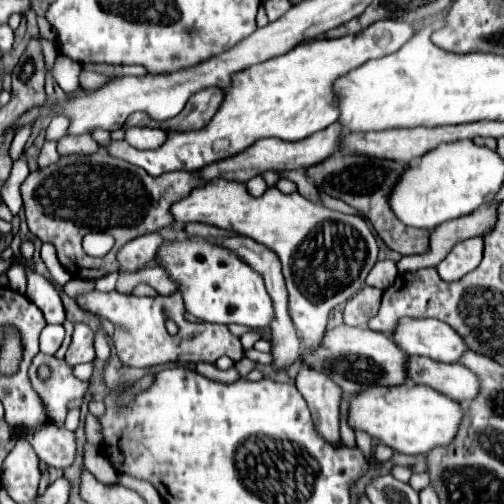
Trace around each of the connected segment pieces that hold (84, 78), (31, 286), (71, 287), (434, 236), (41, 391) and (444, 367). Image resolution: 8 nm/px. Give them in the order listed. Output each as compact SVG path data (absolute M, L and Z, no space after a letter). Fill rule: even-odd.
M81 72L81 76L79 76L79 84L81 84L81 88L99 88L99 86L103 86L107 82L107 78L105 76L101 76L101 74L97 74L97 72Z
M17 256L11 258L11 266L15 266L15 264L21 264L25 268L25 276L27 276L25 295L41 308L41 312L45 314L47 324L63 324L66 314L65 310L63 310L63 304L61 304L61 297L54 284L49 279L31 270Z
M71 278L71 282L67 282L63 286L63 292L69 298L77 298L77 296L81 296L81 292L91 292L93 288L95 288L93 280L75 280L75 278Z
M491 204L491 206L481 206L475 212L443 222L437 228L431 230L431 238L429 238L429 250L423 254L415 254L415 256L403 256L397 262L399 272L411 272L411 270L419 270L419 268L427 268L427 266L437 266L441 258L445 258L445 254L461 240L471 238L471 236L479 236L481 230L487 230L493 220L495 220L495 210L499 204Z
M39 352L33 358L28 370L33 388L43 400L47 420L61 426L67 416L67 404L75 398L83 398L87 392L87 382L81 382L73 376L73 368L65 364L65 360L57 360L53 356L45 356ZM47 364L51 368L51 376L47 380L39 378L39 368Z
M409 356L405 368L413 384L429 386L461 404L473 400L479 392L477 376L461 364L443 364L423 356Z

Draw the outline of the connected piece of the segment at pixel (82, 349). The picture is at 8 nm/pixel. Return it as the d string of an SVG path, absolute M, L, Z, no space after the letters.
M75 324L73 340L69 344L69 350L65 354L67 364L77 366L81 362L93 362L95 360L95 350L93 350L93 332L87 324Z

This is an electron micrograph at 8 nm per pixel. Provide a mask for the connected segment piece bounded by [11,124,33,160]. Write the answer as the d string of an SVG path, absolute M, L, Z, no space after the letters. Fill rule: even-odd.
M33 124L25 126L23 130L19 130L19 132L15 134L15 138L13 138L13 142L11 142L11 158L13 158L13 160L19 160L19 156L21 156L21 152L23 152L23 146L25 146L29 134L31 134L31 126L33 126Z

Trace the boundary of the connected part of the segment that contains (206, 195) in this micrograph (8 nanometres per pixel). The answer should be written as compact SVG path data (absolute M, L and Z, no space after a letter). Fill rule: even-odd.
M211 180L205 186L193 188L191 194L185 196L185 200L177 200L171 206L171 216L175 222L183 222L183 224L203 222L203 224L211 224L217 228L233 230L233 232L249 236L249 238L265 244L273 252L277 252L277 256L281 258L281 264L283 264L283 276L285 276L287 290L289 290L289 314L293 318L293 324L295 324L299 336L303 338L303 348L317 348L321 344L323 332L327 328L329 312L335 306L347 302L353 294L357 294L363 288L365 278L367 278L369 270L373 268L373 264L377 262L377 252L379 252L373 232L369 230L365 220L359 216L329 210L323 204L315 204L315 202L303 198L299 192L283 194L277 188L267 188L263 196L255 198L247 192L245 184L235 184L233 180L229 180L229 182L227 180Z

